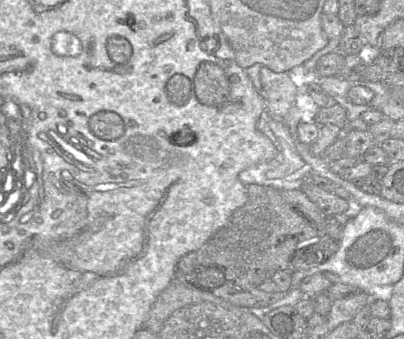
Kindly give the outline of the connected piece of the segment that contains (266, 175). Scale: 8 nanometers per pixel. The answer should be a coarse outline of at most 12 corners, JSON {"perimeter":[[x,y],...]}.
{"perimeter":[[270,120],[277,156],[241,171],[246,186],[301,189],[311,172],[284,123]]}

